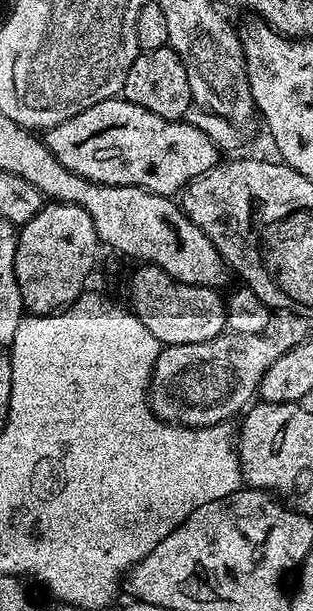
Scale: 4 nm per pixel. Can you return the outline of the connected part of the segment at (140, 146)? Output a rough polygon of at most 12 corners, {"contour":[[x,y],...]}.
{"contour":[[122,96],[46,130],[98,185],[174,198],[221,160],[190,120]]}

